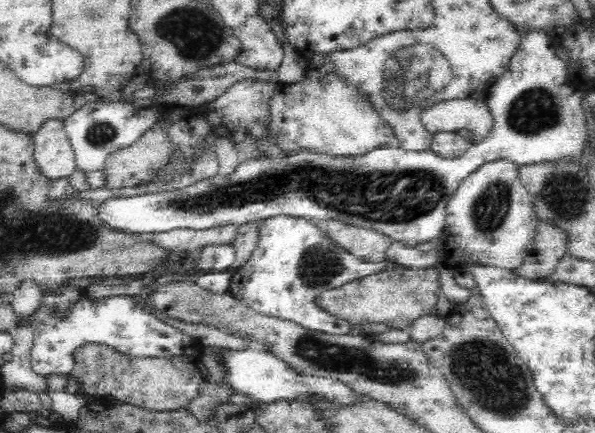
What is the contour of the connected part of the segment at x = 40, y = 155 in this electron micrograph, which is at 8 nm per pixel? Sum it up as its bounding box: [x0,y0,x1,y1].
[32,121,76,181]

